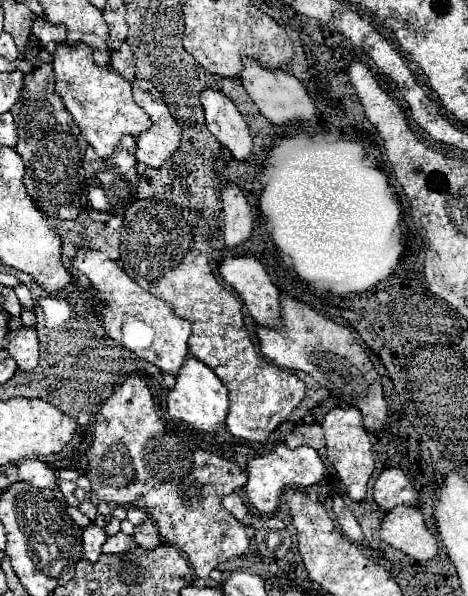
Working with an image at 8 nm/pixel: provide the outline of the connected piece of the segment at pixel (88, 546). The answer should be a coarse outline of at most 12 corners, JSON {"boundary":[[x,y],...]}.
{"boundary":[[97,524],[83,528],[83,550],[91,562],[101,556],[107,540]]}

